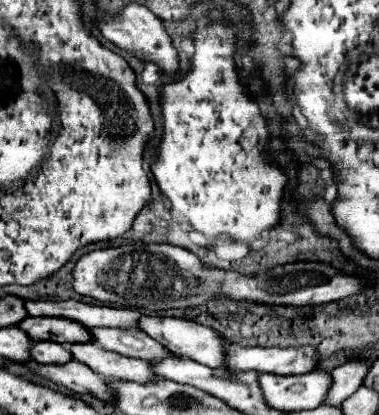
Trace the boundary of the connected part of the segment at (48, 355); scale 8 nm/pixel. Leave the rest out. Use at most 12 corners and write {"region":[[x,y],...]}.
{"region":[[32,342],[30,356],[42,364],[72,360],[66,344]]}

